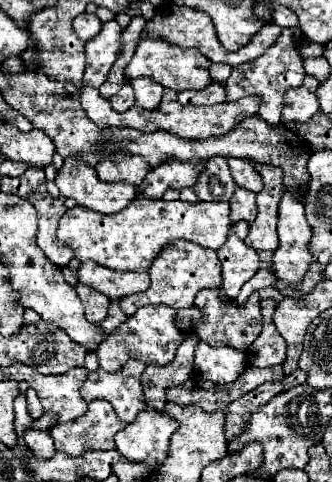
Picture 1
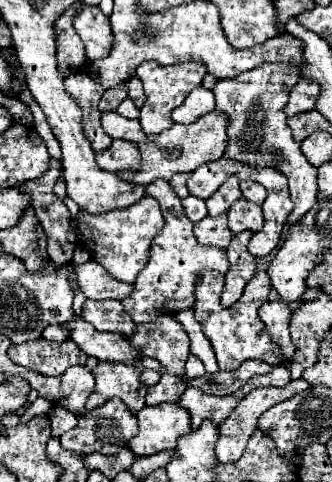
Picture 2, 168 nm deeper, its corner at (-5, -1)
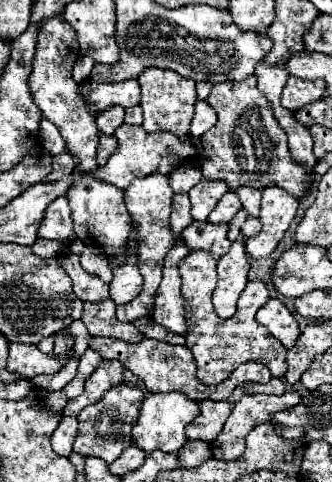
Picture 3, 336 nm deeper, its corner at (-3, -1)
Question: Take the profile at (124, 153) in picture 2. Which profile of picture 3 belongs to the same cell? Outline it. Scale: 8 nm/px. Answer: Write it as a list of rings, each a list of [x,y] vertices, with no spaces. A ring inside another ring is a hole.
[[[100,135],[100,141],[98,141],[98,153],[96,153],[96,163],[98,165],[106,165],[108,157],[116,151],[118,147],[118,141],[114,135]]]

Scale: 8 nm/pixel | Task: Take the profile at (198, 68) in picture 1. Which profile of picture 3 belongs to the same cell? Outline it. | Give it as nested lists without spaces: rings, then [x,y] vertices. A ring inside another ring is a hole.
[[[150,69],[144,71],[138,77],[138,83],[142,87],[142,101],[140,107],[144,109],[144,131],[146,133],[174,133],[178,139],[186,139],[190,121],[194,117],[194,105],[198,101],[196,97],[196,83],[192,79],[186,79],[170,69]]]

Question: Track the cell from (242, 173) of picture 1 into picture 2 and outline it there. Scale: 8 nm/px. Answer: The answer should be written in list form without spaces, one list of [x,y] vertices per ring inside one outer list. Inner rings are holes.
[[[240,181],[240,189],[242,189],[242,195],[254,203],[262,203],[264,197],[266,197],[266,189],[256,183],[256,181]]]

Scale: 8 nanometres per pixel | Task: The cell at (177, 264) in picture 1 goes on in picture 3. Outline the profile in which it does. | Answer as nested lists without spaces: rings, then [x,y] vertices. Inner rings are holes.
[[[158,171],[154,175],[134,179],[124,191],[126,209],[136,227],[136,247],[138,247],[138,259],[140,259],[138,269],[140,269],[140,275],[144,277],[144,287],[136,299],[118,307],[120,321],[134,321],[140,317],[150,317],[150,311],[154,309],[154,295],[162,281],[164,255],[174,245],[174,237],[170,237],[170,223],[168,223],[170,211],[172,211],[172,195],[174,191],[168,185],[168,175],[162,175]]]

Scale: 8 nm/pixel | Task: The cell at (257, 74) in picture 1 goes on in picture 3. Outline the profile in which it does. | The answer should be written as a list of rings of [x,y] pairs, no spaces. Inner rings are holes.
[[[250,75],[242,83],[218,83],[212,87],[212,93],[208,97],[210,107],[216,111],[218,121],[216,125],[206,131],[200,141],[204,147],[202,153],[202,175],[204,179],[210,181],[226,181],[230,191],[236,191],[236,187],[254,187],[254,189],[264,189],[266,185],[276,185],[294,195],[296,199],[302,199],[306,195],[306,177],[310,177],[302,167],[298,167],[288,153],[288,143],[286,143],[286,133],[278,125],[278,121],[272,115],[268,99],[258,91],[256,87],[256,77]]]

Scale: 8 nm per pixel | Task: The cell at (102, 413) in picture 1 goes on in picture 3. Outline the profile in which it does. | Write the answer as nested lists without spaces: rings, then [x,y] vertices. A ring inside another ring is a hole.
[[[120,383],[114,385],[98,403],[84,407],[78,415],[78,435],[74,441],[74,453],[82,457],[98,457],[106,463],[114,463],[120,453],[132,445],[132,427],[138,419],[138,411],[142,409],[142,401],[146,399],[146,391],[140,385]]]

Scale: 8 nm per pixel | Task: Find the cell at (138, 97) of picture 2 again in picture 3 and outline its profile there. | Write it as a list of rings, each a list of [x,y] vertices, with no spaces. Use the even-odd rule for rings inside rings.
[[[88,79],[80,85],[80,93],[86,103],[96,107],[96,113],[106,111],[114,105],[134,107],[140,103],[140,85],[136,79],[128,79],[126,83],[94,83]]]

